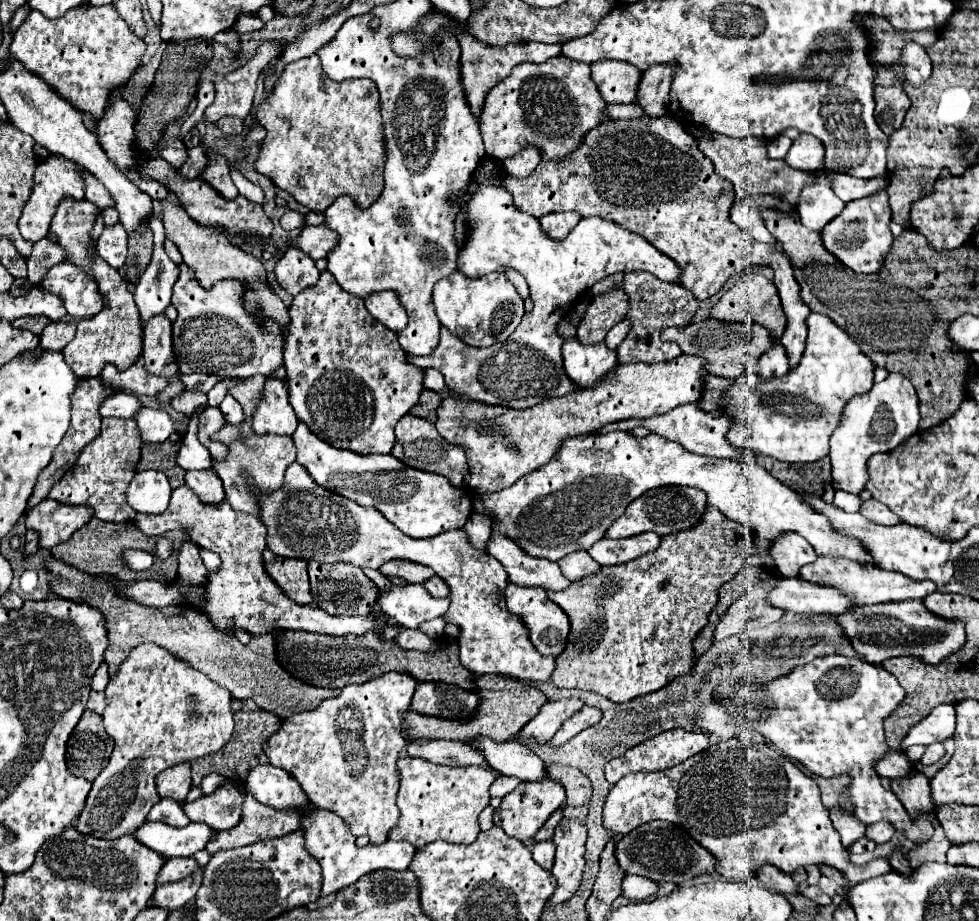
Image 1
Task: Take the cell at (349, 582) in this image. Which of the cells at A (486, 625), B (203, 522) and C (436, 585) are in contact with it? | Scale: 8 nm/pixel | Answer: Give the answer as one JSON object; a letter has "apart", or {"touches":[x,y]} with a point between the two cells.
{"A":{"touches":[335,562]},"B":{"touches":[339,614]},"C":"apart"}

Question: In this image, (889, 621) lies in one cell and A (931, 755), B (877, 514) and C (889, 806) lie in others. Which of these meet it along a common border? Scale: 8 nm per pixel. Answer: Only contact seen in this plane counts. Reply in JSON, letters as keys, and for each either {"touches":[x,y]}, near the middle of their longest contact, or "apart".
{"A":"apart","B":"apart","C":{"touches":[870,662]}}

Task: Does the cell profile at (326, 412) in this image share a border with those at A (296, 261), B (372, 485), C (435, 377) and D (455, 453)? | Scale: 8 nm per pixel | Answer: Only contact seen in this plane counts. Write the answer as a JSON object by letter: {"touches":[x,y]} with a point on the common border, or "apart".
{"A":{"touches":[309,287]},"B":{"touches":[336,447]},"C":{"touches":[423,378]},"D":{"touches":[394,431]}}

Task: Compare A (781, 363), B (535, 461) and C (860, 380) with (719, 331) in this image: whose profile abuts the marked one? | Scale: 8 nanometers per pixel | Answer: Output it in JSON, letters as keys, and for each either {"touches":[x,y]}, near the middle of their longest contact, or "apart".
{"A":{"touches":[763,354]},"B":{"touches":[699,357]},"C":{"touches":[744,373]}}

